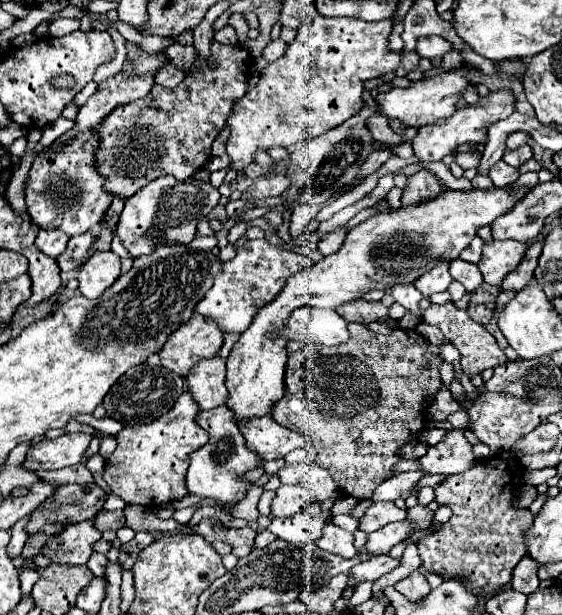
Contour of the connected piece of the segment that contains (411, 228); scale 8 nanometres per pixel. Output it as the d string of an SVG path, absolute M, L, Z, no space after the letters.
M493 186L489 190L443 190L439 196L435 196L435 200L425 200L425 204L375 214L347 234L347 240L339 252L325 256L311 268L291 276L283 292L271 304L259 310L227 358L225 386L229 396L225 404L235 414L235 424L271 414L273 404L285 394L287 340L269 340L269 334L287 322L287 316L293 312L293 308L303 304L337 308L361 298L369 290L387 290L397 284L413 284L437 262L457 260L477 236L481 226L491 226L497 216L513 210L513 206L527 192L529 188L519 188L513 194L511 186Z

